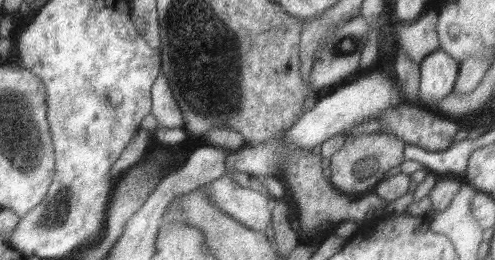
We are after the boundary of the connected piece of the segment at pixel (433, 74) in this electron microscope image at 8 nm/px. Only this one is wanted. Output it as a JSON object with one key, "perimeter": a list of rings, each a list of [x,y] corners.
{"perimeter":[[[439,48],[425,56],[420,66],[420,103],[429,109],[437,109],[433,102],[451,95],[455,88],[460,64]]]}

